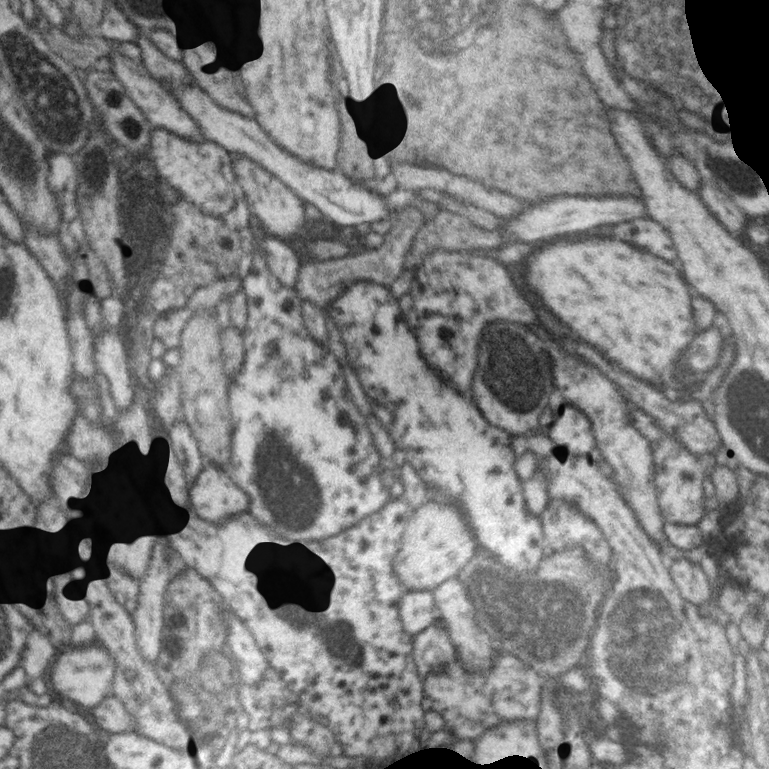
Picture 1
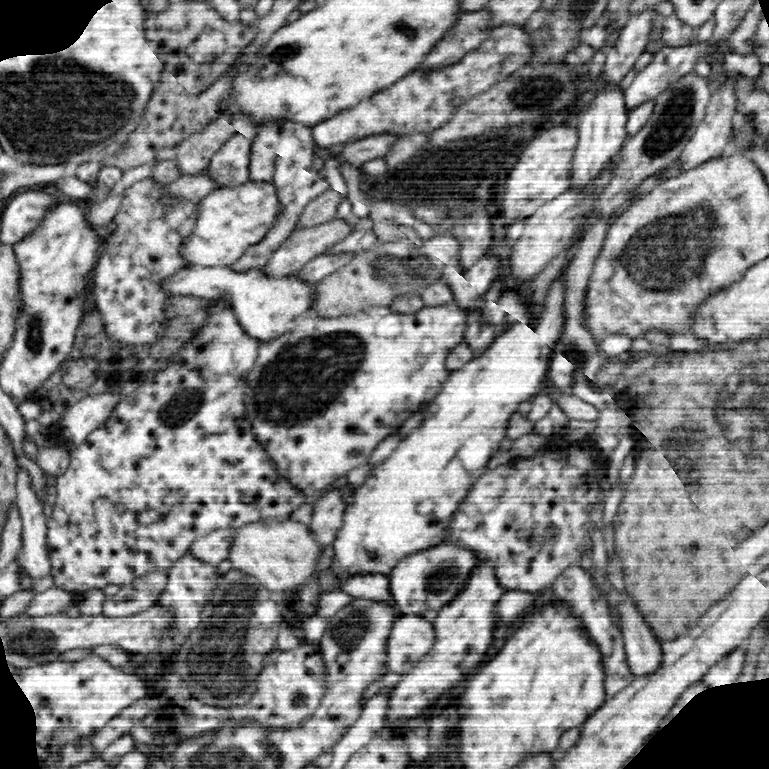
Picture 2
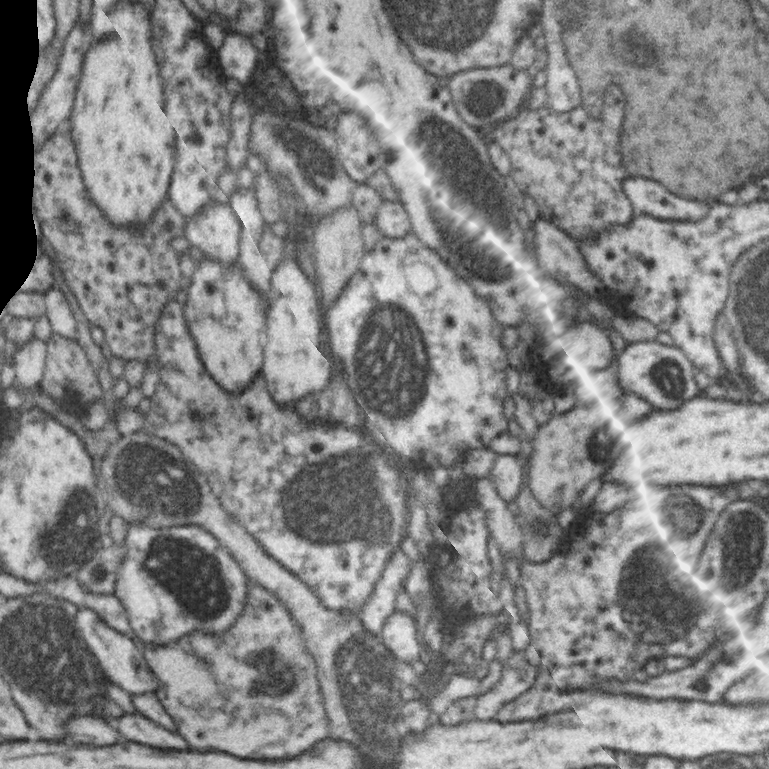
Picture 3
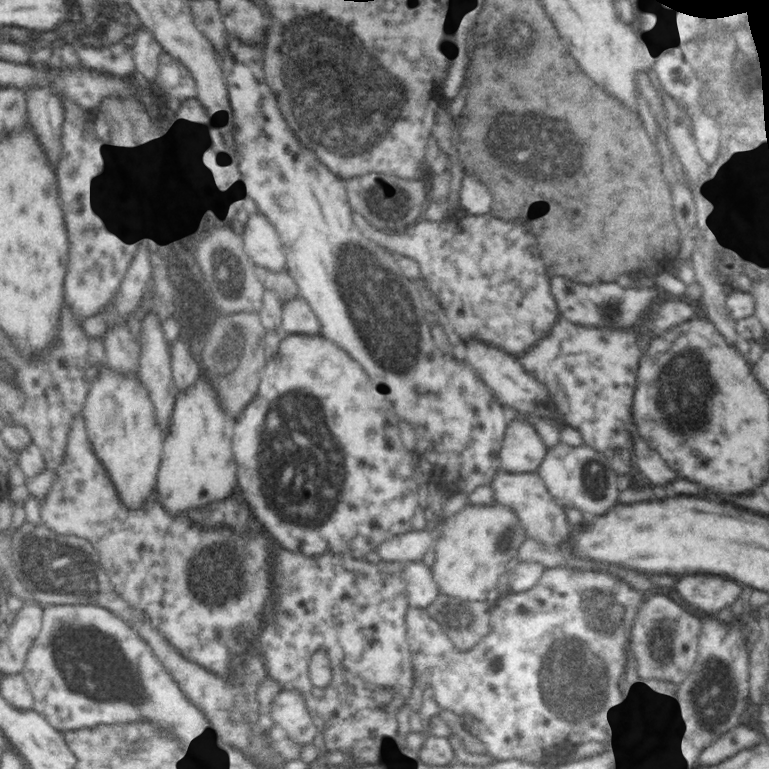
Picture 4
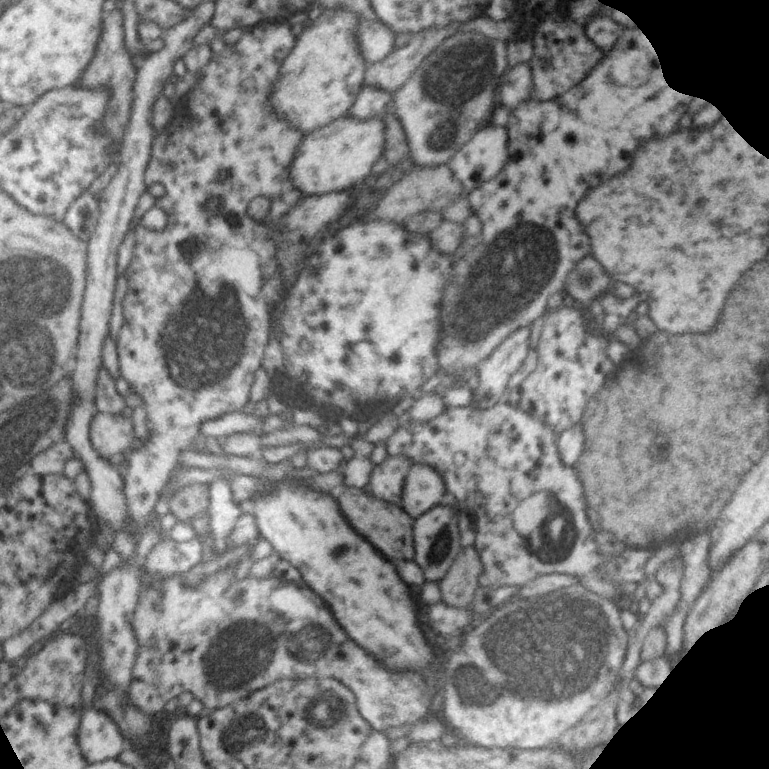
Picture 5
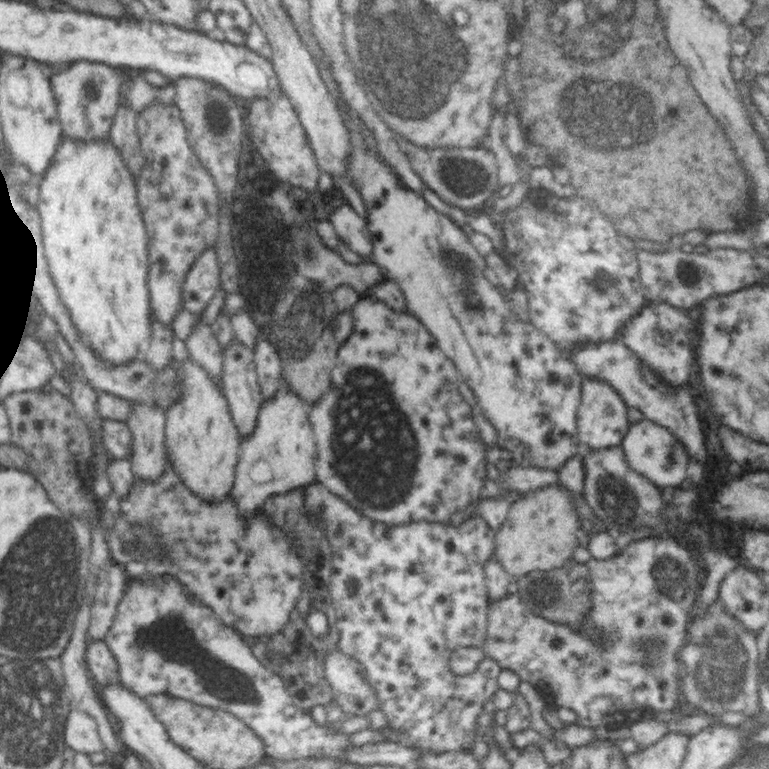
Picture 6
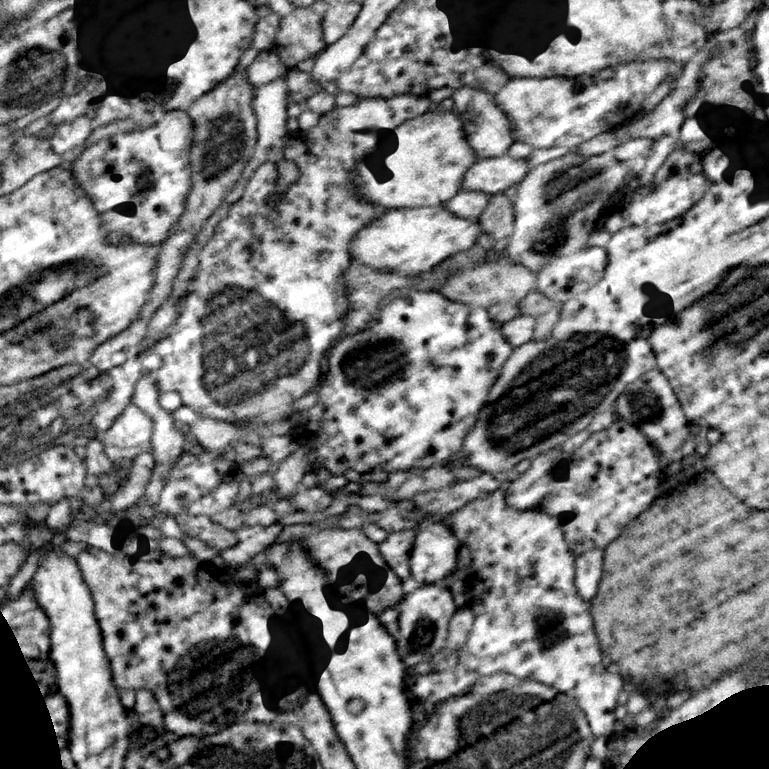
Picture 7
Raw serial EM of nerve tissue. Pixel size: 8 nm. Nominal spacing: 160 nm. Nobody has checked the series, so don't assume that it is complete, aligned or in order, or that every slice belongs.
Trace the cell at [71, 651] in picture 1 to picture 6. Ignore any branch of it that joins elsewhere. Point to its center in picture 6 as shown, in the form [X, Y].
[101, 664]

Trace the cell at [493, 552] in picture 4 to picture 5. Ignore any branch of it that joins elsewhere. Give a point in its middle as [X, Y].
[389, 528]

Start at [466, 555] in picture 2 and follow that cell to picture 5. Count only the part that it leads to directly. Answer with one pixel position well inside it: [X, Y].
[424, 489]

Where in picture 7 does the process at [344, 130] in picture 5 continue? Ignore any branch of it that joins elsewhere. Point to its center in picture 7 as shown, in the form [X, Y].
[411, 242]

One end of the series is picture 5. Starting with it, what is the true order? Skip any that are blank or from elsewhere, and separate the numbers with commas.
5, 7, 3, 4, 6, 2, 1

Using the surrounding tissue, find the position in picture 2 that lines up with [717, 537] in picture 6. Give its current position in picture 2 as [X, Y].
[355, 727]

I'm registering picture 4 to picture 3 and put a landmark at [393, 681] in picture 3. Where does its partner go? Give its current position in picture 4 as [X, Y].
[294, 750]

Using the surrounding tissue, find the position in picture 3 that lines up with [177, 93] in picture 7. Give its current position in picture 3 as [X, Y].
[92, 499]

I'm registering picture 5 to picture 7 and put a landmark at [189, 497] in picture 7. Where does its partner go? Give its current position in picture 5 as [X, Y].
[178, 490]

